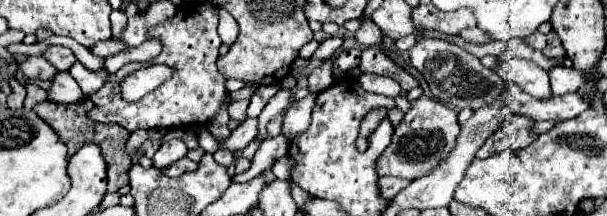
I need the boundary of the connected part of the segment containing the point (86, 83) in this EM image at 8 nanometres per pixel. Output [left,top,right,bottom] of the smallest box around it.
[69,61,109,95]

